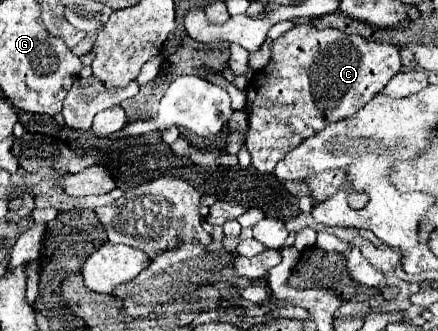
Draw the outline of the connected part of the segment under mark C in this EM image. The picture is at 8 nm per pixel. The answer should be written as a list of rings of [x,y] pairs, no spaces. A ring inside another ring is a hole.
[[[308,22],[292,26],[278,40],[272,42],[270,62],[254,72],[246,90],[246,112],[248,112],[248,138],[246,148],[252,156],[252,166],[262,174],[272,174],[276,164],[284,160],[284,156],[294,150],[300,142],[324,130],[328,124],[340,122],[348,116],[354,116],[362,106],[366,106],[386,84],[388,80],[400,72],[402,62],[398,48],[392,44],[366,42],[360,36],[350,36],[340,30],[318,30]]]

